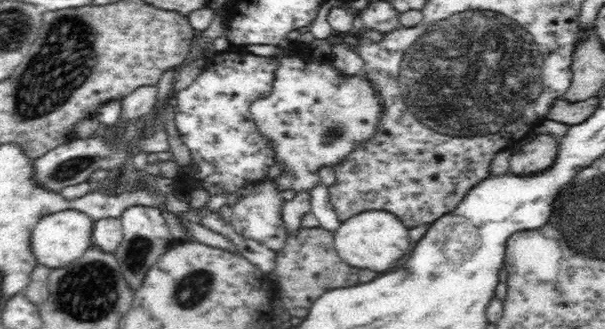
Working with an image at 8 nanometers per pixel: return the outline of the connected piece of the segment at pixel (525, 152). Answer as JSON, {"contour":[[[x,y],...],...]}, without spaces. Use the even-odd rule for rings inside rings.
{"contour":[[[538,135],[510,157],[508,175],[540,176],[552,169],[559,157],[559,144],[552,135]]]}

